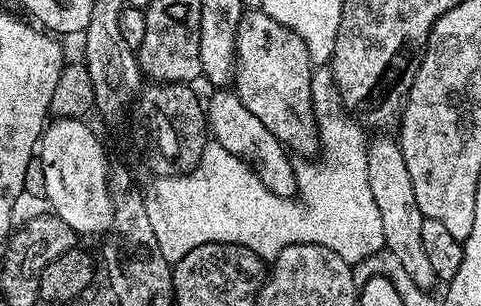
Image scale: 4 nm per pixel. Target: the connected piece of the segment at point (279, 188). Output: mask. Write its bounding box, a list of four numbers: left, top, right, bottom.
[205,89,298,199]

